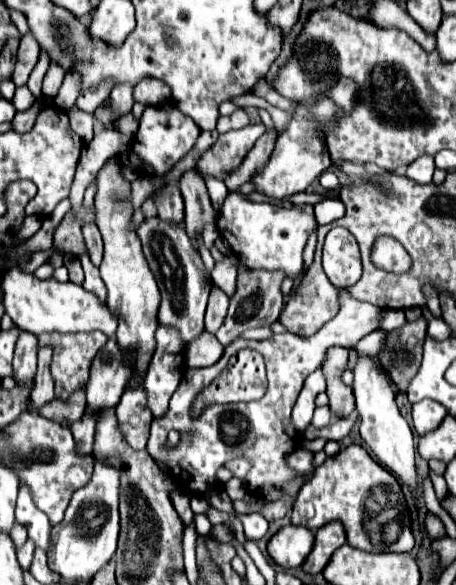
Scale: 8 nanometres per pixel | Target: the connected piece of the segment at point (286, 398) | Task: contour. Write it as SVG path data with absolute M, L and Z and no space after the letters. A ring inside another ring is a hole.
M346 291L340 293L340 311L334 319L330 319L318 333L312 337L298 337L292 333L274 335L268 341L248 341L238 339L232 345L224 349L224 355L218 363L202 369L186 369L182 383L178 385L176 393L170 399L170 407L162 419L152 421L150 439L146 445L146 451L150 453L156 463L162 463L174 473L174 457L178 457L178 467L182 469L182 481L186 483L188 491L194 495L206 495L210 489L214 489L216 483L216 471L226 463L230 457L242 457L242 451L270 451L270 459L250 459L252 469L246 477L246 485L250 493L260 493L260 497L266 499L280 499L284 493L284 483L298 473L292 471L286 465L286 457L296 447L296 431L290 421L292 407L298 399L298 393L302 391L304 379L322 363L326 361L326 351L330 347L352 347L358 339L368 335L370 331L378 329L378 313L380 307L374 307L364 301L352 299ZM240 349L254 349L264 355L266 361L266 373L268 373L268 391L262 399L250 401L250 403L226 403L226 405L210 405L202 411L202 415L196 419L192 417L192 403L194 399L228 367L228 361L232 355L236 355ZM170 429L178 429L186 435L186 439L174 449L174 451L162 451L162 445L166 441L166 435Z

